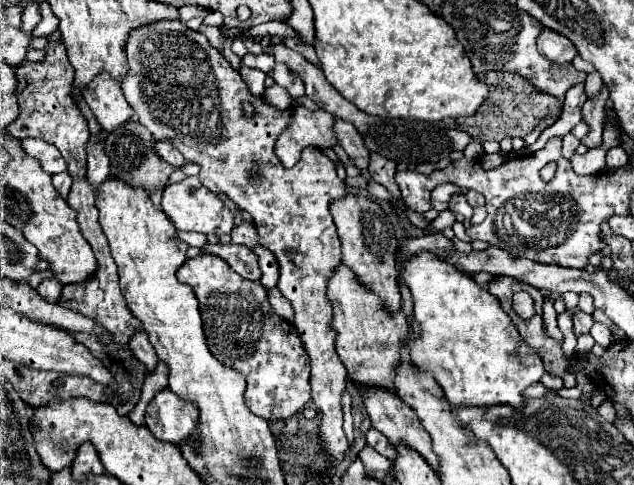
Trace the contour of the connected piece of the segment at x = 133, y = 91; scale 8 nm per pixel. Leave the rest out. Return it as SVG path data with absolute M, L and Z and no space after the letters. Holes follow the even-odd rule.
M166 20L166 22L152 22L150 26L140 26L138 30L132 30L130 32L130 38L126 40L126 60L128 60L128 66L130 66L130 70L128 70L128 74L126 74L126 78L122 80L122 92L124 92L124 96L126 96L126 100L128 100L128 104L132 106L132 110L136 112L136 116L138 116L138 120L140 120L140 124L144 124L150 132L152 132L152 136L156 138L156 140L160 140L160 142L170 142L174 148L178 148L180 152L182 152L182 156L188 160L188 162L192 162L192 164L198 164L200 166L200 174L198 174L198 178L200 178L200 182L210 190L210 192L214 192L214 194L224 194L224 196L228 196L238 208L242 208L242 210L246 210L250 216L252 216L252 220L254 220L254 226L256 226L256 230L258 230L258 236L260 236L260 246L264 246L264 248L268 248L274 256L276 256L276 262L278 262L278 270L280 270L280 278L278 278L278 290L282 292L282 296L292 304L292 308L294 308L294 326L296 326L296 332L298 332L298 336L302 338L302 344L304 344L304 348L306 348L306 352L308 352L308 356L310 356L310 366L312 366L312 372L310 372L310 386L312 386L312 402L314 402L314 406L316 406L316 410L320 412L320 416L322 416L322 422L320 422L320 426L318 426L318 438L320 438L320 444L322 444L322 448L324 448L324 452L326 452L326 456L328 456L328 464L326 464L326 468L332 468L332 466L338 466L340 462L342 462L342 458L344 458L344 454L346 454L346 450L348 450L348 440L346 440L346 434L344 434L344 430L342 430L342 404L340 404L340 396L342 396L342 392L346 390L346 380L348 380L348 372L346 372L346 368L344 368L344 364L342 364L342 360L338 358L338 354L336 354L336 348L334 348L334 330L330 328L330 322L332 322L332 304L326 300L326 282L328 282L328 278L330 278L330 274L332 274L332 270L338 266L338 262L342 262L342 252L340 252L340 238L338 238L338 234L336 234L336 226L334 226L334 222L332 222L332 216L330 216L330 210L328 210L328 206L330 206L330 202L334 200L334 198L342 198L344 194L346 194L346 186L344 186L344 182L336 176L336 170L334 170L334 162L330 160L330 158L326 158L322 152L320 152L320 148L314 148L314 146L308 146L306 150L302 150L302 156L300 156L300 160L298 160L298 164L296 166L292 166L292 168L284 168L282 166L282 162L276 158L276 154L274 154L274 142L276 142L276 138L278 138L278 134L290 124L290 110L284 110L284 112L280 112L280 110L276 110L276 108L272 108L272 106L268 106L262 98L256 98L256 96L252 96L250 92L248 92L248 88L246 88L246 84L244 84L244 80L240 78L240 74L230 66L230 62L216 50L216 48L212 48L212 44L208 42L208 38L204 36L204 34L200 34L200 32L194 32L194 30L190 30L190 28L186 28L186 24L182 24L180 20ZM242 100L250 100L250 104L254 106L254 116L246 116L244 114L244 110L242 110Z

